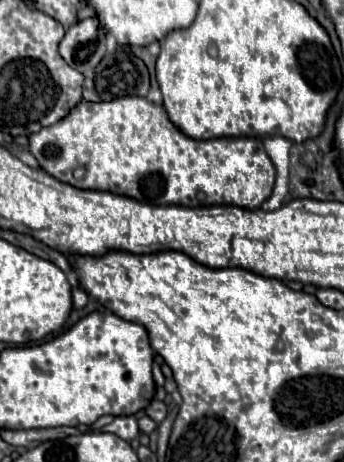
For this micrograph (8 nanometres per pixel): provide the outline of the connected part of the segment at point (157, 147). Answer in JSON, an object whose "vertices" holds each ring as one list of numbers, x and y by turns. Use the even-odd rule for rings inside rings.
{"vertices":[[123,96,123,98,117,98,117,100,111,100,111,102,87,102,87,100,81,100,77,106,71,108,71,112,61,118,59,122,51,124,51,126,45,126,41,128,39,132,31,134,29,136,29,152,37,158,39,166,51,174,53,178,61,180,61,182,67,182,75,188,85,188,85,190,107,190,107,192,113,192,113,194,121,194,121,196,129,196,133,200,139,200,139,202,145,202,145,204,181,204,181,206,189,206,189,208,195,208,195,206,209,206,209,204,229,204,229,206,239,206,239,208,245,208,245,210,255,210,259,208,269,196,271,196,271,190,273,190,273,184,275,184,275,166,271,162,271,158,267,156,261,138,213,138,213,140,195,140,195,138,189,138,185,136,179,128,175,128,171,124,171,120,167,118,167,112,163,106,157,106,153,102,149,102,147,98,141,98,141,96],[81,164,85,166,85,178,83,180,75,180,73,178,73,168]]}

